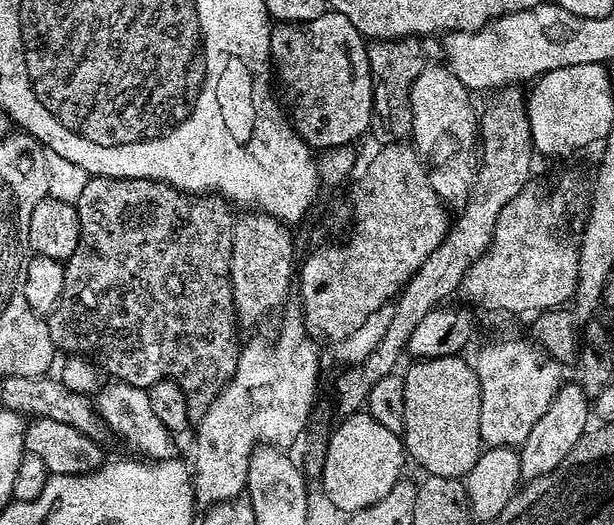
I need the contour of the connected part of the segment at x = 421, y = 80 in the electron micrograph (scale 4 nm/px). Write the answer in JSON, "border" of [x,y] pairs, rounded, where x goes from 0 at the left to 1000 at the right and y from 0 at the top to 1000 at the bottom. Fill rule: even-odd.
{"border":[[[694,126],[673,158],[666,179],[666,211],[673,219],[669,265],[676,286],[695,312],[699,352],[720,381],[756,381],[765,370],[779,324],[780,227],[770,219],[764,168],[756,166],[730,126]]]}

